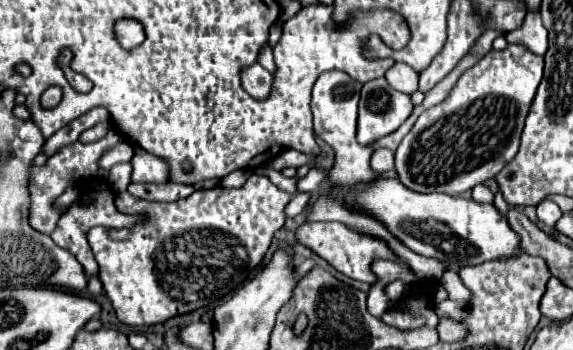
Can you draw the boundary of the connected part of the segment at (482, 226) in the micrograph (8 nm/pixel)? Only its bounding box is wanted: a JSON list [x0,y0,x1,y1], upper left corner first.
[347,179,519,265]

